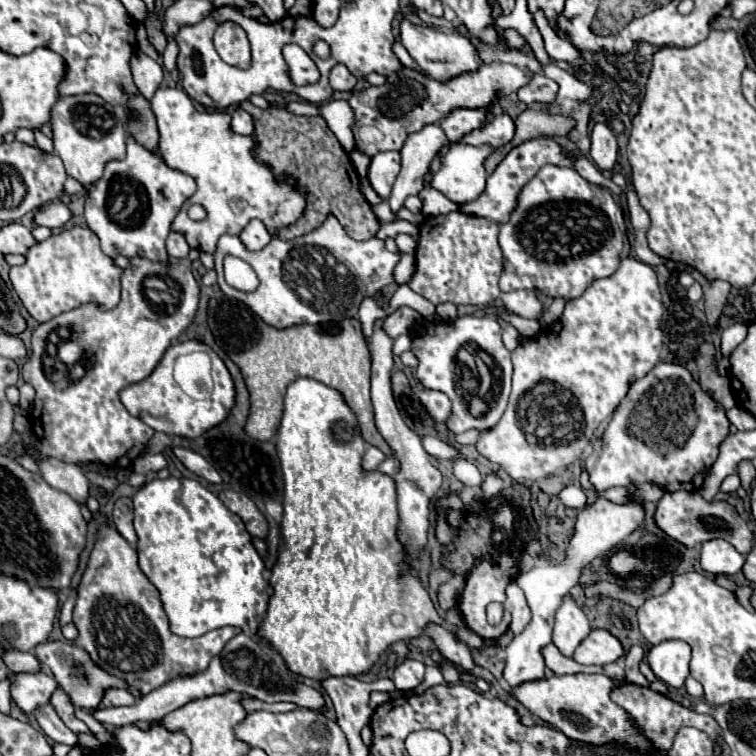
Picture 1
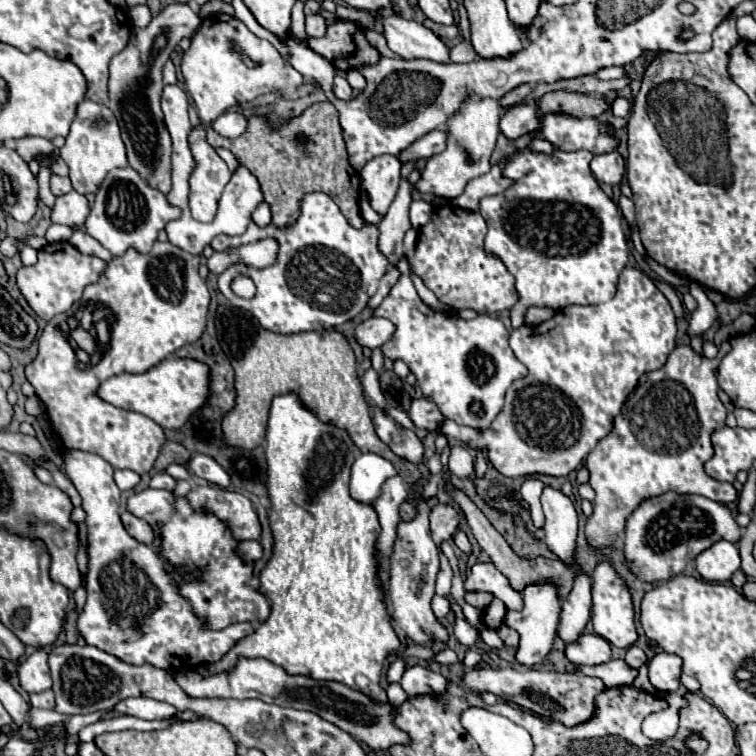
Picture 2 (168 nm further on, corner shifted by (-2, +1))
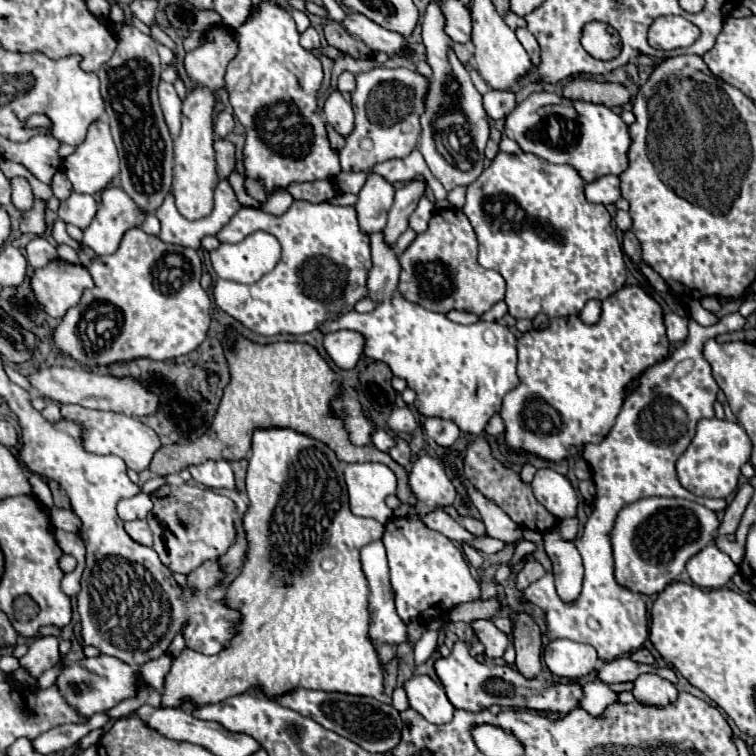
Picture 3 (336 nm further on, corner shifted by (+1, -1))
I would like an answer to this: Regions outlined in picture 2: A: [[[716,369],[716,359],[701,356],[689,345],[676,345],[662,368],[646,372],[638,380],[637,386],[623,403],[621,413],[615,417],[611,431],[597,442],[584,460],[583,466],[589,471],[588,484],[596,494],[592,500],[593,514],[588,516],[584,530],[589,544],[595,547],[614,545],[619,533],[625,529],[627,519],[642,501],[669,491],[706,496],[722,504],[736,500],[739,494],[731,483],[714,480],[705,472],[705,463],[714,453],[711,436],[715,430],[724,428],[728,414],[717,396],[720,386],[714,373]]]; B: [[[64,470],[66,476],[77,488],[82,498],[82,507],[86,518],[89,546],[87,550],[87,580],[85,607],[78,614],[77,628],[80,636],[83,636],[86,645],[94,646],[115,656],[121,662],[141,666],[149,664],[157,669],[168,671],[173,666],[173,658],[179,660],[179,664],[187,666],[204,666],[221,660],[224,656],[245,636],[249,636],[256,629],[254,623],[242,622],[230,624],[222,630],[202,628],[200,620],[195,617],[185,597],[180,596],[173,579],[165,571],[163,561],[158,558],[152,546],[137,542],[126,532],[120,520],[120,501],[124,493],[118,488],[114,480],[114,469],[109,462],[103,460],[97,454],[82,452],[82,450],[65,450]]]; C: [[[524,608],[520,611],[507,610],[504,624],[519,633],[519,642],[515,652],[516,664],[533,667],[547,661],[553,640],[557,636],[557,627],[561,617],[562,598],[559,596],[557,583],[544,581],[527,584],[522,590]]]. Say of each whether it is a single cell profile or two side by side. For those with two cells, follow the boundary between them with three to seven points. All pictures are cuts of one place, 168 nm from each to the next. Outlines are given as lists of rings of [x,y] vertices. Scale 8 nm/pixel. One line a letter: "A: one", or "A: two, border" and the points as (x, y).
A: one
B: one
C: one

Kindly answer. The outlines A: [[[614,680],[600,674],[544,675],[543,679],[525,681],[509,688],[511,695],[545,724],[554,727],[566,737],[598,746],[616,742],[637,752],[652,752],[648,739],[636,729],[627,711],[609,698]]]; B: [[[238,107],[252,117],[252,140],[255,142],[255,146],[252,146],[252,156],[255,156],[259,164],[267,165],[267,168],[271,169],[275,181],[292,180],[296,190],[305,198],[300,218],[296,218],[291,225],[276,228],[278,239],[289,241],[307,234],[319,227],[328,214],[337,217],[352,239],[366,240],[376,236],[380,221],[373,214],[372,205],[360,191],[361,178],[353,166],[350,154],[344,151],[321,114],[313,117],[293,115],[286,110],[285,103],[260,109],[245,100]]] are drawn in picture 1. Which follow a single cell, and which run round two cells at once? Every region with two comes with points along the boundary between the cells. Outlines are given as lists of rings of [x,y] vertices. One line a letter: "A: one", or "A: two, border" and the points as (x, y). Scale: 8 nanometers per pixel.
A: one
B: one

